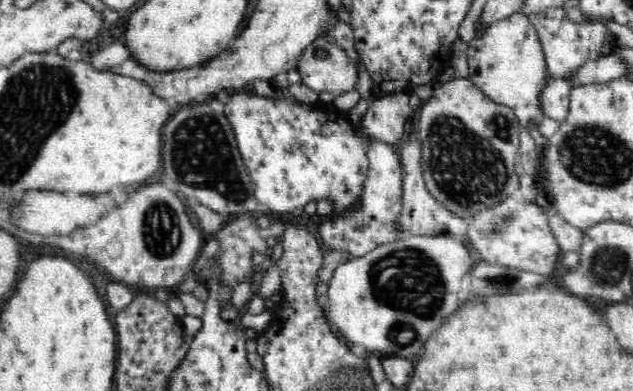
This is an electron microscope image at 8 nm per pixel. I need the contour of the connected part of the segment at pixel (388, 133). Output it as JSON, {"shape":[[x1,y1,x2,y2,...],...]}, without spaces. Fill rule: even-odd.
{"shape":[[409,95,376,97,369,103,369,109,361,115,361,129,370,137,392,144,397,148,405,136,405,121,411,115]]}

